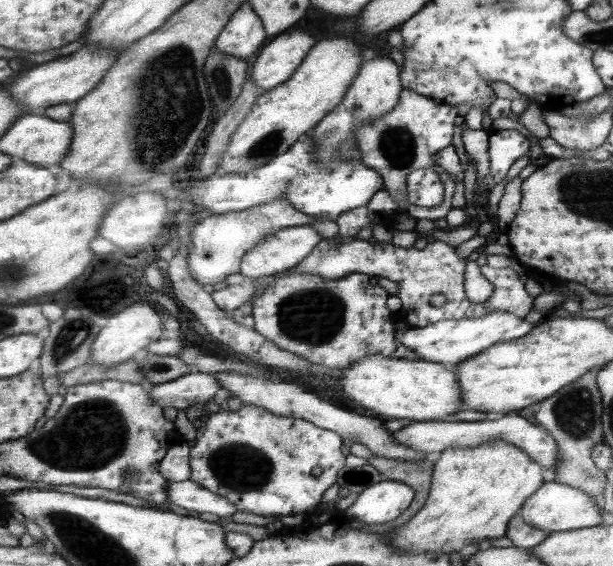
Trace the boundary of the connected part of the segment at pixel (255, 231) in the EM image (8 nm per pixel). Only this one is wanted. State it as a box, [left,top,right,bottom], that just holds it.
[189,197,317,285]

